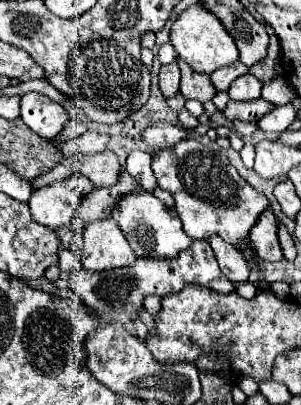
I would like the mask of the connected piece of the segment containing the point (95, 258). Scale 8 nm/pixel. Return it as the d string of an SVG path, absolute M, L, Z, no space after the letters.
M113 218L85 224L83 266L87 270L109 270L135 262L135 254Z

